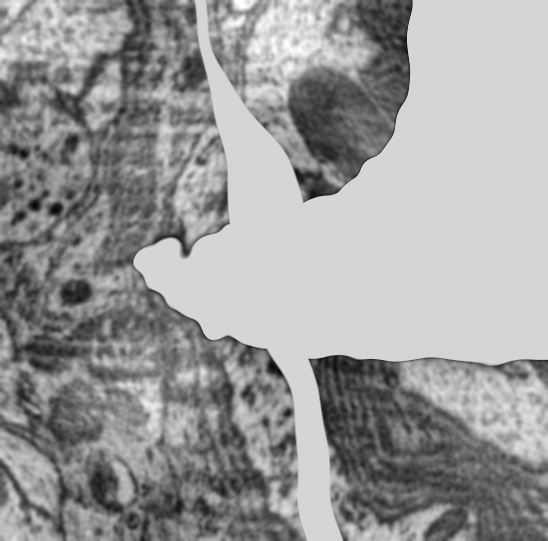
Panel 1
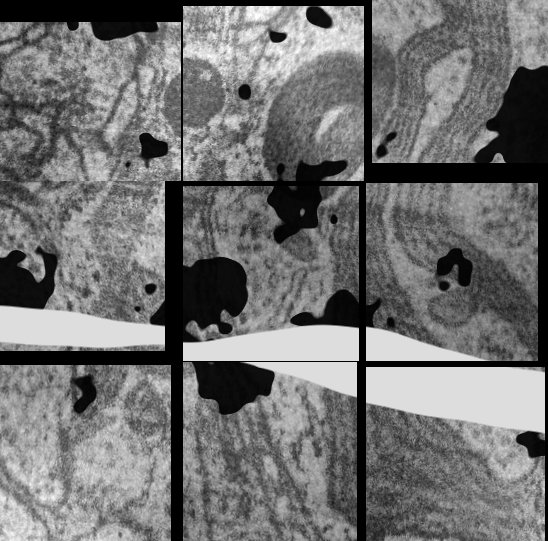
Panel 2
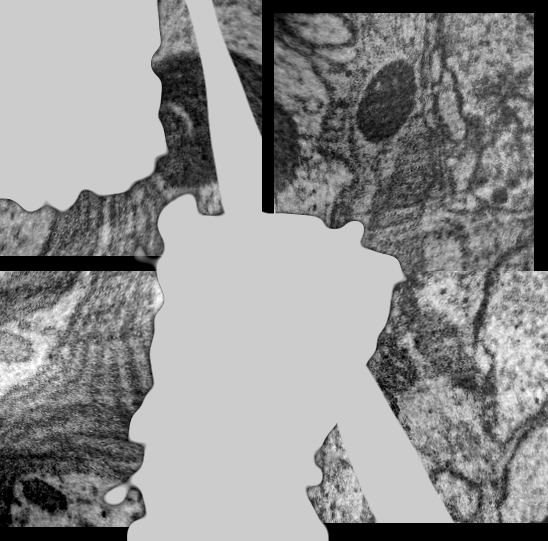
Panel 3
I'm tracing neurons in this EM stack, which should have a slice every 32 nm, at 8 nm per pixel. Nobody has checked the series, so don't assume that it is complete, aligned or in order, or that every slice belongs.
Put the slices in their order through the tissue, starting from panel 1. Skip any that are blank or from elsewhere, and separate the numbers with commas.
1, 3, 2

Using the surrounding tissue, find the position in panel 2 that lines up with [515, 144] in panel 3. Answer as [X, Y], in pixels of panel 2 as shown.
[49, 144]

